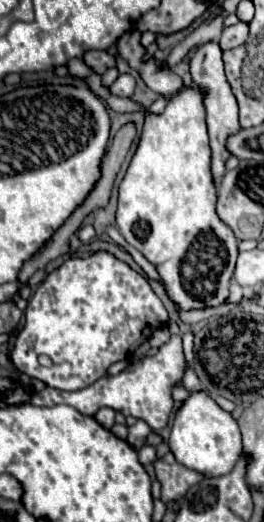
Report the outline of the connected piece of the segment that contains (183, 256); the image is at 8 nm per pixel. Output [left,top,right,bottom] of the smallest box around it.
[117,85,237,309]

